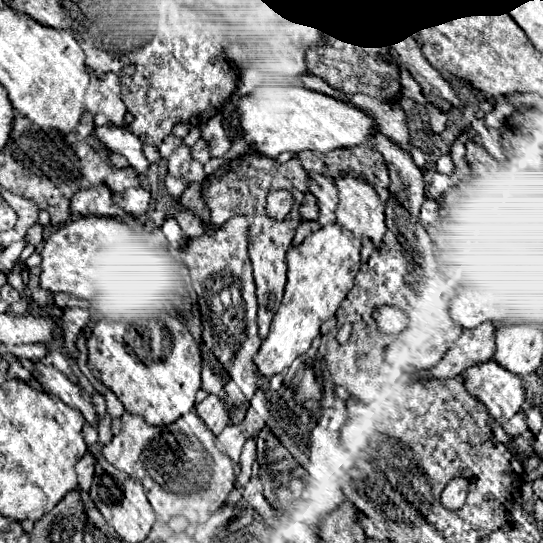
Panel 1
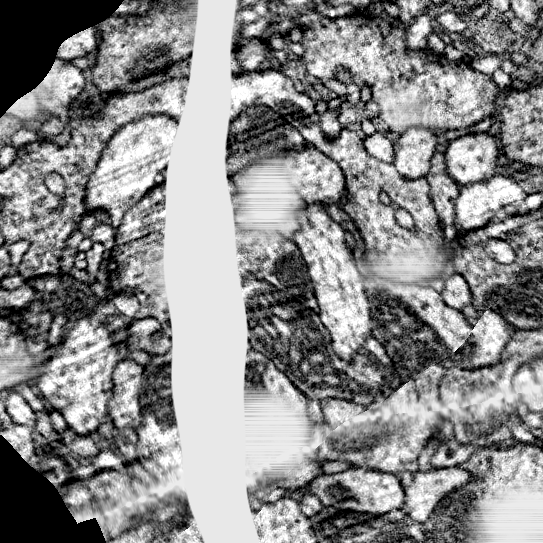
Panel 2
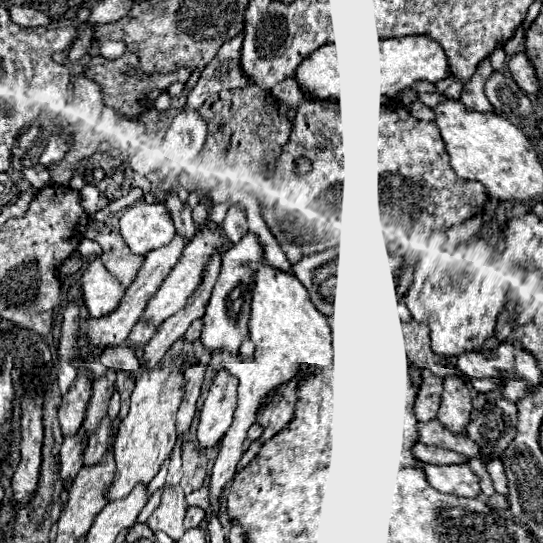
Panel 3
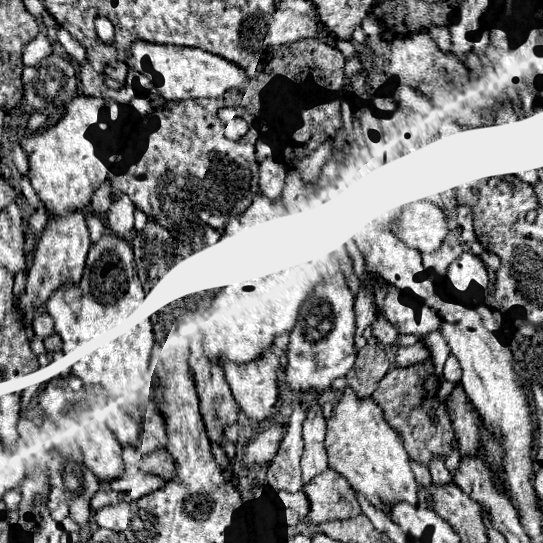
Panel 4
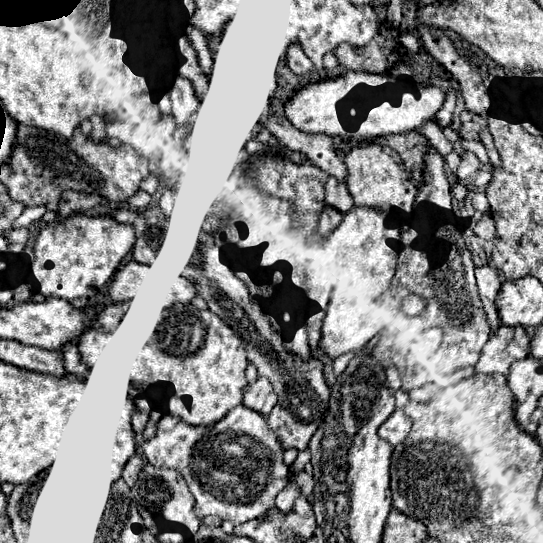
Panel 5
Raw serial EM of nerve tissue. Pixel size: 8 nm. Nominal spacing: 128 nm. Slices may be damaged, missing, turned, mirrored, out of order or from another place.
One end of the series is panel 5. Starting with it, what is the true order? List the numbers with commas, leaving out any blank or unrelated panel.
5, 1, 2, 4, 3

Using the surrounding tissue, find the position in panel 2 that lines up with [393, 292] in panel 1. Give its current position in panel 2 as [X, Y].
[366, 186]

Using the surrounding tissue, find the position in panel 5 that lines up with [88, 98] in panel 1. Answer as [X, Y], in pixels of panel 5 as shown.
[74, 88]

